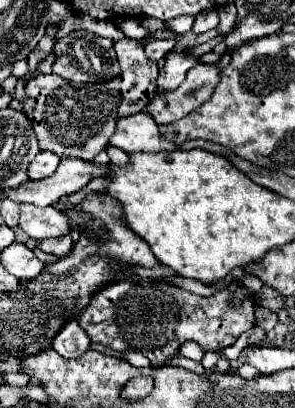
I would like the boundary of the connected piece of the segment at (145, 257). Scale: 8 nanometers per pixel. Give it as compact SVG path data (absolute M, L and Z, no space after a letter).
M98 192L98 194L88 194L84 198L84 202L76 208L72 208L66 216L78 226L80 224L80 240L74 246L72 254L66 256L60 262L54 264L46 264L44 272L54 274L54 276L62 276L70 270L74 270L82 260L86 260L92 254L102 254L102 256L112 256L114 260L120 260L124 264L134 264L134 266L144 266L144 268L154 268L158 264L158 260L152 256L152 250L148 248L148 244L138 238L136 234L132 234L132 230L128 226L124 226L124 222L120 220L120 204L116 200L112 200L110 196Z

